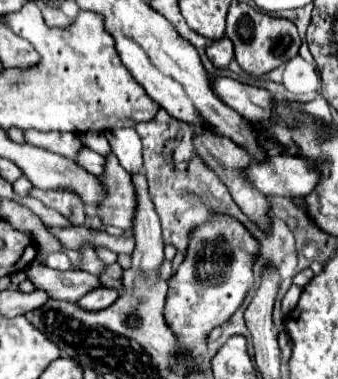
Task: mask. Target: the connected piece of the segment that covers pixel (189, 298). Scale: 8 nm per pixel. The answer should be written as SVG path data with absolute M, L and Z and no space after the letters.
M211 214L203 226L191 232L185 262L169 278L165 304L165 320L173 334L177 334L181 356L205 344L209 332L225 324L241 306L245 294L253 286L253 256L257 250L257 240L231 216Z

